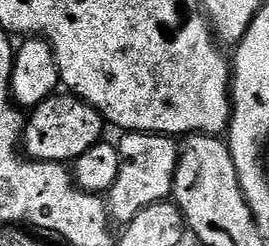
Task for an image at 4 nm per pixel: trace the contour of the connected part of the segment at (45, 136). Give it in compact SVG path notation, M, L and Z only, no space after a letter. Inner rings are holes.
M56 92L30 111L23 128L21 150L32 162L74 164L89 148L104 141L103 126L105 119L85 99L70 92Z

